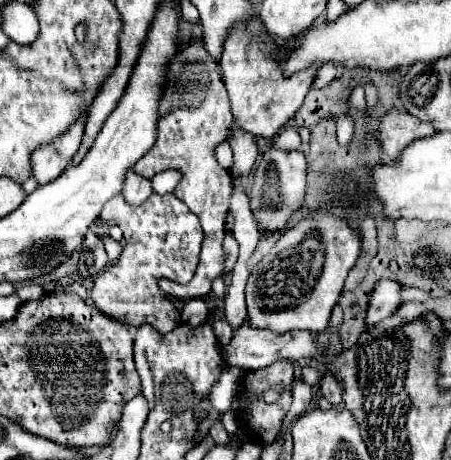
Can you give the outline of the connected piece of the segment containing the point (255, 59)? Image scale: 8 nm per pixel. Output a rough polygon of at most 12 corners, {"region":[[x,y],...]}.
{"region":[[259,19],[219,61],[239,129],[271,141],[317,69],[285,79]]}

